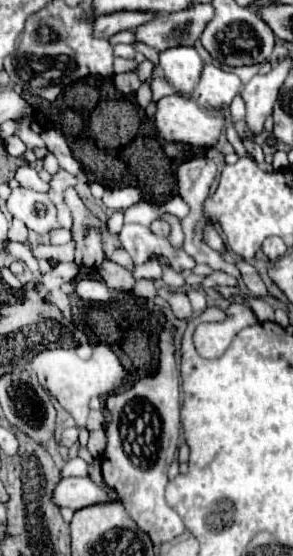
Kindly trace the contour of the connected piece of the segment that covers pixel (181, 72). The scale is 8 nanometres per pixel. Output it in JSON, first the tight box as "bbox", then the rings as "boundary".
{"bbox":[160,47,204,95],"boundary":[[[174,47],[160,53],[160,69],[166,81],[182,95],[190,95],[202,75],[204,61],[194,47]]]}

